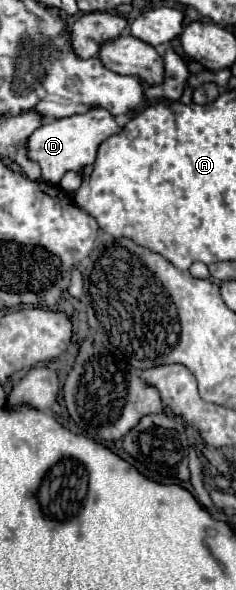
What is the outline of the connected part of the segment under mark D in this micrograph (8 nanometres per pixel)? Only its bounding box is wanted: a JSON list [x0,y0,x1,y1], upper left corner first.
[29,108,121,184]

